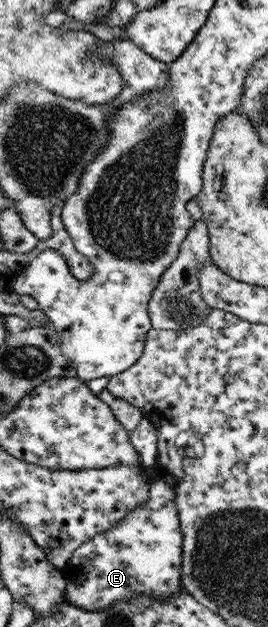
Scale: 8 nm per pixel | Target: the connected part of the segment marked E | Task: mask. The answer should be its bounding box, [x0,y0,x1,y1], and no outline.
[60,478,183,611]

